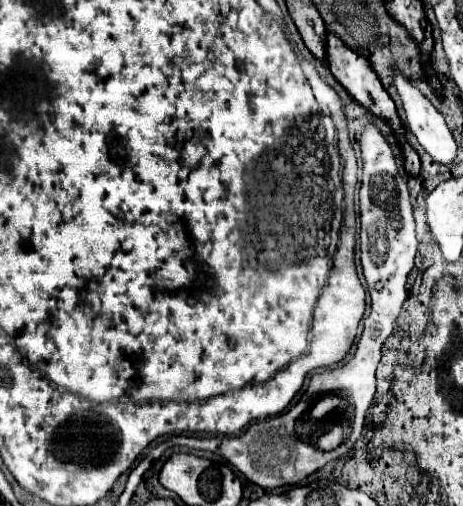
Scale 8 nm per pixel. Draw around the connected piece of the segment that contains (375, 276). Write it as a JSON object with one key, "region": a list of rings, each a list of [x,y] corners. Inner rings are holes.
{"region":[[[369,125],[361,135],[361,157],[363,157],[363,179],[361,179],[361,265],[363,275],[367,279],[367,289],[371,295],[371,315],[363,323],[363,335],[357,343],[357,351],[343,367],[327,369],[311,377],[305,395],[293,405],[285,415],[271,417],[269,421],[253,423],[239,437],[173,437],[169,445],[185,445],[195,449],[209,449],[223,455],[233,467],[237,467],[251,483],[263,489],[277,489],[285,485],[295,485],[307,475],[319,471],[329,461],[339,459],[355,445],[365,413],[375,395],[375,369],[381,359],[381,345],[393,333],[395,319],[401,313],[401,307],[407,299],[405,295],[405,279],[413,269],[417,239],[415,239],[415,221],[413,209],[409,201],[407,183],[401,179],[393,151],[387,139],[379,133],[377,127]],[[327,397],[335,397],[335,409],[323,413],[321,417],[313,417],[315,405]],[[311,441],[345,441],[337,449],[323,451],[317,443]]]}

